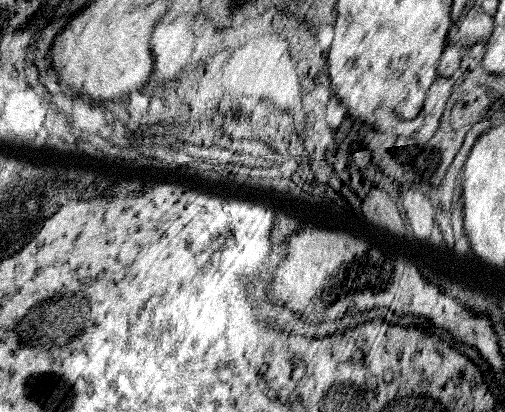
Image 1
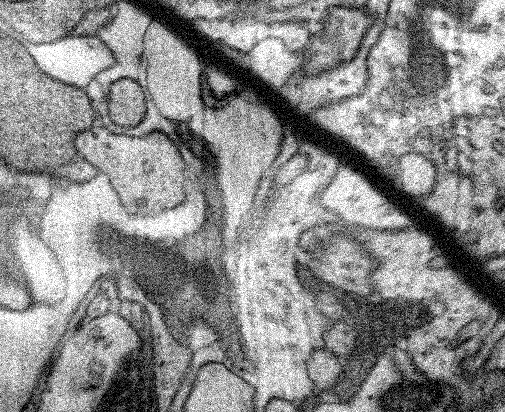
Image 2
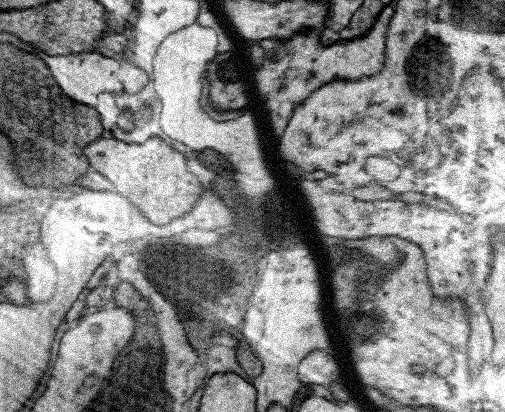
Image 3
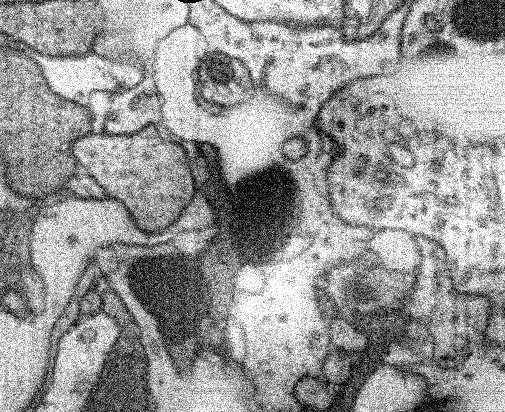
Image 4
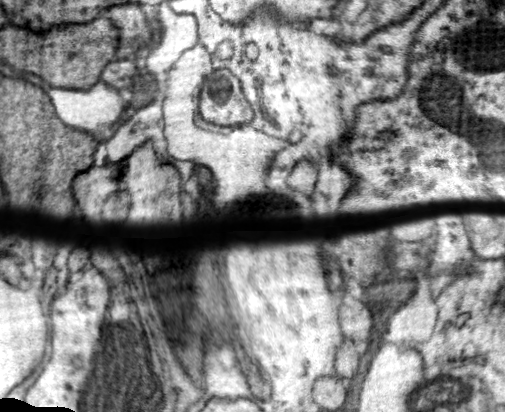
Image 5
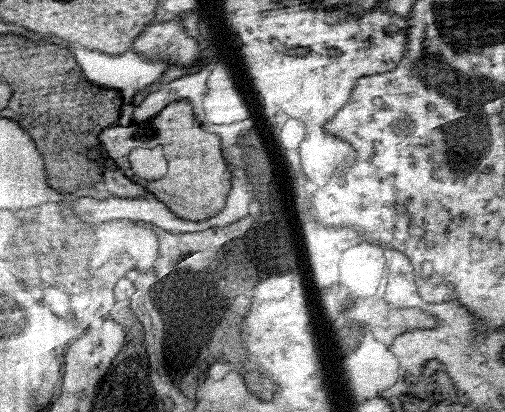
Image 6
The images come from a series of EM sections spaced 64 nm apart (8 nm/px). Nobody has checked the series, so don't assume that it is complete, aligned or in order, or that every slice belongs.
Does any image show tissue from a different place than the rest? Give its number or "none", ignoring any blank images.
1

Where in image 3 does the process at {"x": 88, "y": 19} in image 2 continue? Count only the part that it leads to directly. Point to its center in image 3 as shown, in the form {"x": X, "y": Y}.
{"x": 110, "y": 45}

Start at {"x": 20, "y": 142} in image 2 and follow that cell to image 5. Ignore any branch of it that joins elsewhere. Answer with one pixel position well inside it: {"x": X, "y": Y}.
{"x": 41, "y": 164}

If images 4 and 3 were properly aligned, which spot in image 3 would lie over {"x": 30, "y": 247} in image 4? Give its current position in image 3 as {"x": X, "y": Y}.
{"x": 42, "y": 240}

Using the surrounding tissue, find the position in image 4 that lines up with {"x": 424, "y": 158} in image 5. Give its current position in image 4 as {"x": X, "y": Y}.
{"x": 422, "y": 134}

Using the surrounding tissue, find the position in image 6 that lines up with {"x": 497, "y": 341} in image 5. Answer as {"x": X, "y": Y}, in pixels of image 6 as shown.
{"x": 475, "y": 384}

